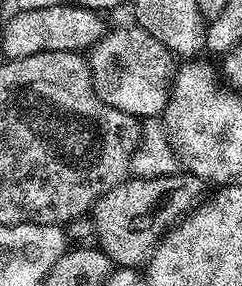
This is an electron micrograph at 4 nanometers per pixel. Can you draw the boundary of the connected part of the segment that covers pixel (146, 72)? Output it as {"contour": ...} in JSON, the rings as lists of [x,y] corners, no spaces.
{"contour":[[[134,24],[123,26],[120,30],[108,29],[91,47],[86,59],[91,72],[91,87],[109,108],[117,108],[140,120],[151,120],[162,115],[173,77],[173,55],[164,48],[161,40],[153,40],[149,32]]]}

